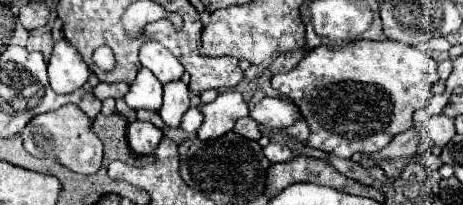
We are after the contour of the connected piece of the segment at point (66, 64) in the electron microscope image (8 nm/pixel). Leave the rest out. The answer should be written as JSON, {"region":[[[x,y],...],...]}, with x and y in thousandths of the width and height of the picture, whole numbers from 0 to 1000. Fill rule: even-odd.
{"region":[[[132,190],[106,288],[106,405],[119,454],[158,454],[175,434],[197,346],[188,337],[184,298],[166,259],[162,229],[153,229],[140,190]]]}

